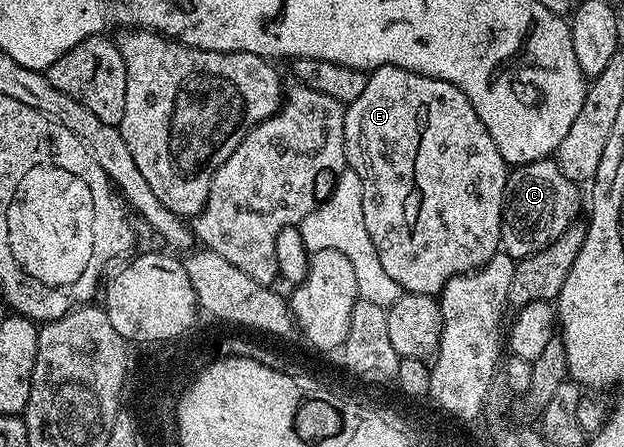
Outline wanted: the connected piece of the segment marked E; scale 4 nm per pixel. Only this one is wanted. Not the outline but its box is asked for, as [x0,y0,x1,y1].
[344,66,508,295]

